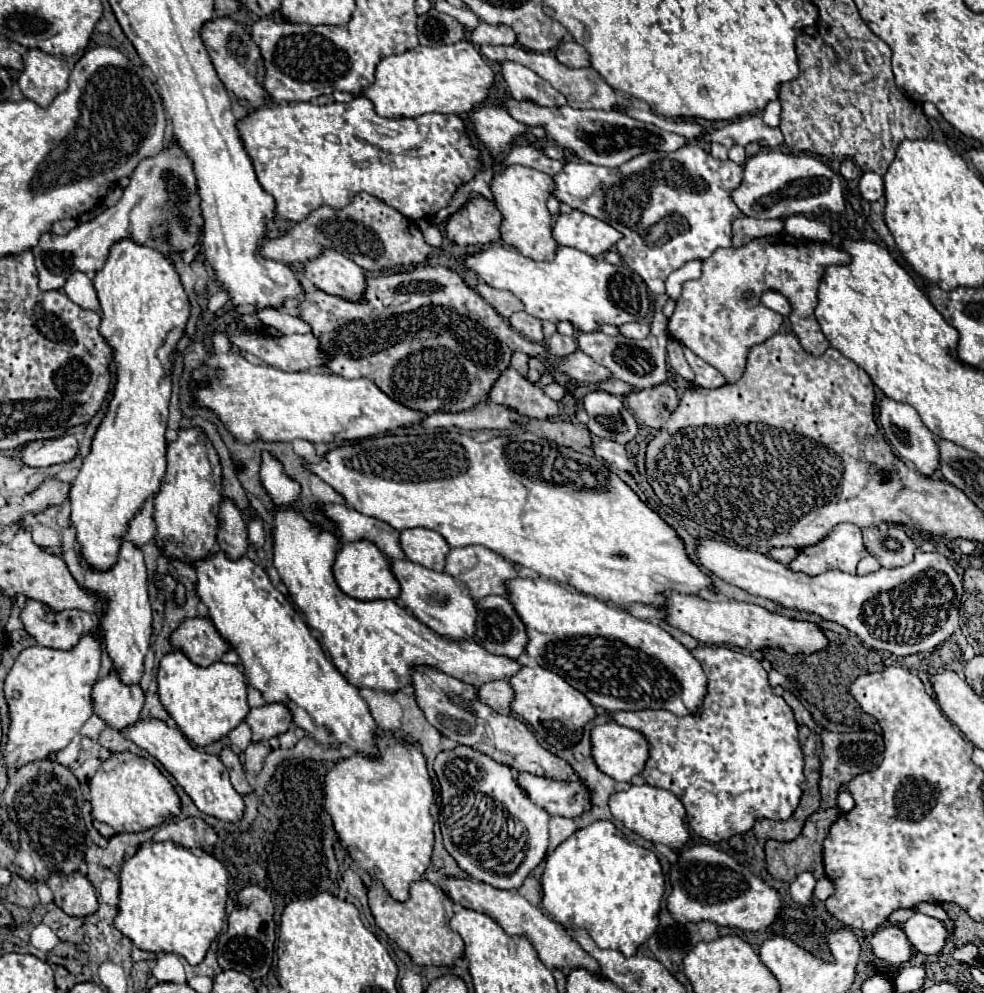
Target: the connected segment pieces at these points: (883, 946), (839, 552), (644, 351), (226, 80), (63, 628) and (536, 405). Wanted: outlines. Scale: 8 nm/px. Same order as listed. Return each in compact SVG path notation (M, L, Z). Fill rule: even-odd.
M898 926L878 928L870 940L870 946L876 958L894 966L908 962L914 956L914 948L906 940L904 930Z
M854 524L836 526L822 542L798 550L796 560L790 562L790 570L806 576L822 574L826 570L842 570L856 574L856 564L868 556L862 542L862 532Z
M658 294L654 300L654 304L658 306L658 324L648 334L648 338L630 340L622 334L620 336L606 336L602 330L596 330L590 334L578 334L578 348L584 354L588 354L594 362L598 362L600 366L606 366L616 380L622 380L622 382L634 386L636 390L662 384L666 380L666 372L668 372L668 368L666 368L666 344L668 344L666 322L668 322L668 318L662 314L662 306L666 300L668 300L668 296L664 296L664 294Z
M230 16L212 18L200 30L200 38L202 38L202 42L204 42L204 46L206 46L206 50L208 50L210 58L212 58L212 64L214 64L214 68L218 72L218 78L238 98L238 102L250 104L254 108L270 102L264 88L262 88L264 60L260 56L258 46L254 44L254 40L250 38L250 34L244 30L242 24L238 24Z
M28 600L22 614L20 614L26 632L30 636L34 636L40 646L56 648L56 650L72 650L80 640L80 634L70 632L68 626L66 626L72 616L82 618L84 634L92 634L92 630L96 630L96 624L94 624L92 616L82 612L82 610L52 612L46 606L42 606L40 602Z
M508 368L490 392L490 400L512 408L524 418L550 418L558 414L558 402L550 400L540 388L530 384L514 368Z

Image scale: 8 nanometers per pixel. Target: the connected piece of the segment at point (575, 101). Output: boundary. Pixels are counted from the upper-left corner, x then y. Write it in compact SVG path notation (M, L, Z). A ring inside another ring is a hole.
M482 46L480 48L482 54L492 60L492 62L502 62L502 60L512 60L512 62L518 62L526 68L530 68L532 72L536 72L540 78L548 80L552 84L554 90L562 92L568 100L570 106L574 108L596 108L596 110L610 110L612 106L616 104L622 104L626 106L626 98L612 90L592 68L580 68L580 70L574 70L574 68L568 68L564 64L560 64L554 56L550 54L542 54L542 52L530 52L530 50L522 50L520 46Z

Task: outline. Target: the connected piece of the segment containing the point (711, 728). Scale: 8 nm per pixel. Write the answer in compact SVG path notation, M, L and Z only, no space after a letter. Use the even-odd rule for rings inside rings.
M698 646L694 650L690 650L690 654L694 654L694 658L700 662L702 670L706 672L706 678L708 678L708 694L704 698L704 704L702 704L702 712L700 714L692 714L692 716L674 716L670 714L668 710L636 710L636 712L606 712L610 720L614 720L616 724L620 726L626 726L626 728L632 728L632 730L638 730L646 742L648 742L648 760L644 764L644 770L642 770L642 778L650 784L650 786L656 786L656 788L664 788L668 792L672 792L674 796L678 796L678 800L684 804L686 808L686 820L688 820L688 826L702 838L710 840L710 842L720 842L720 840L726 840L730 838L732 834L744 834L748 832L756 820L762 820L762 818L768 818L768 820L780 820L784 822L786 818L790 818L790 814L794 814L798 802L800 802L800 796L806 788L806 776L804 776L804 754L802 754L802 748L800 748L800 742L798 742L798 722L794 718L794 712L792 708L786 704L786 700L782 696L774 696L772 694L772 686L768 684L768 672L760 666L760 662L756 658L752 658L750 654L742 652L742 650L734 650L734 648L728 648L728 646Z

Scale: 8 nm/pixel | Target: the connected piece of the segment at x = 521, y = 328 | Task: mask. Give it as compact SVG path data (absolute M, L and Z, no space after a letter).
M514 312L510 316L510 326L520 332L524 338L532 340L532 342L542 342L544 334L542 334L542 322L526 312Z

